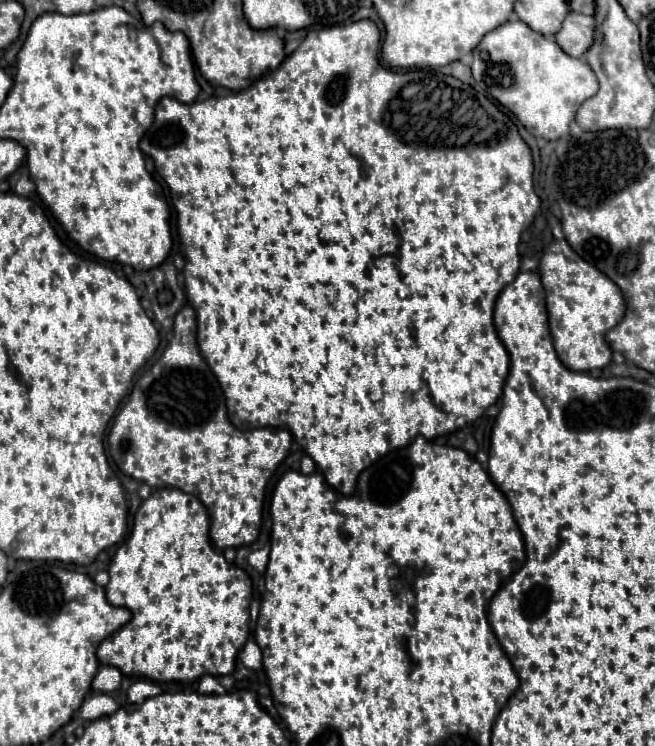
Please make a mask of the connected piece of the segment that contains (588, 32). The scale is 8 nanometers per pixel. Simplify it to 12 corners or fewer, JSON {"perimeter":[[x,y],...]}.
{"perimeter":[[568,13],[554,35],[564,53],[584,59],[594,17]]}

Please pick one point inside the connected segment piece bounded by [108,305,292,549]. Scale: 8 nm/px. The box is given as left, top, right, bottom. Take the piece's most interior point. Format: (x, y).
(173, 431)

